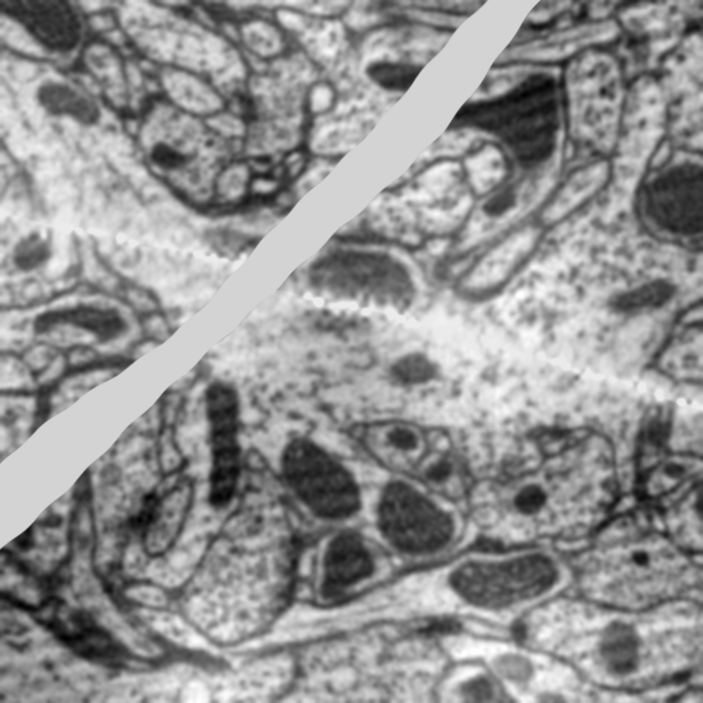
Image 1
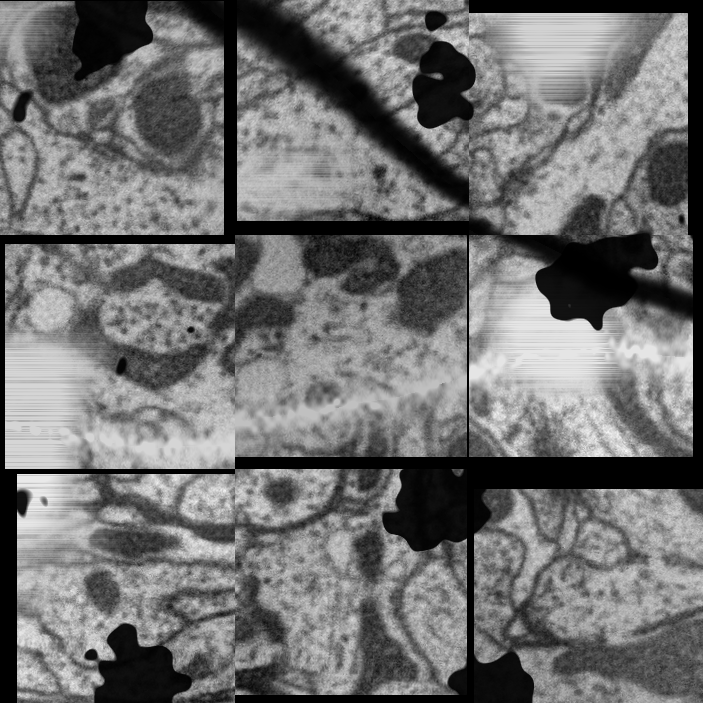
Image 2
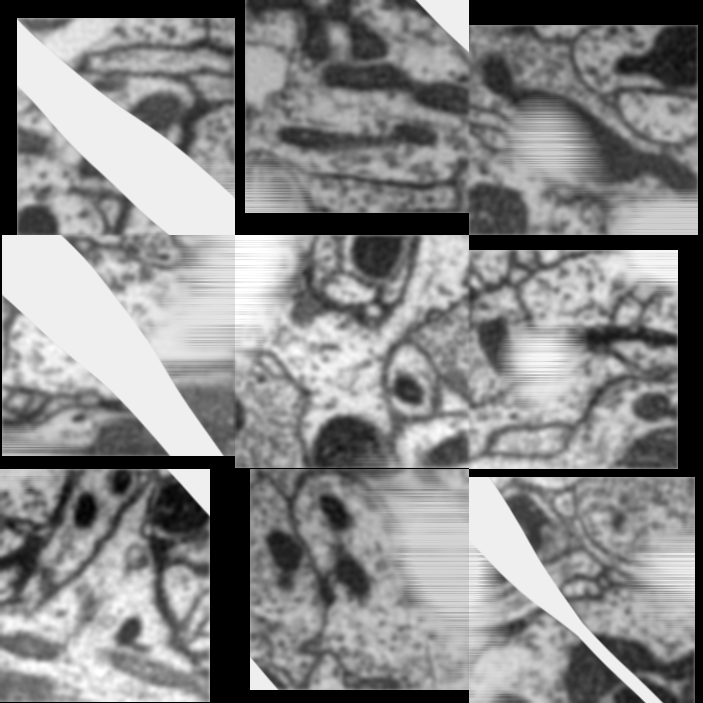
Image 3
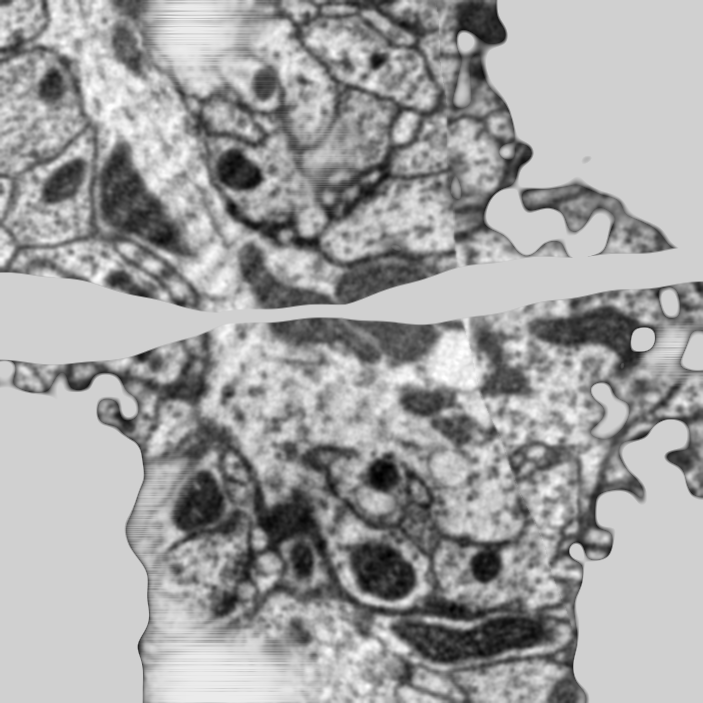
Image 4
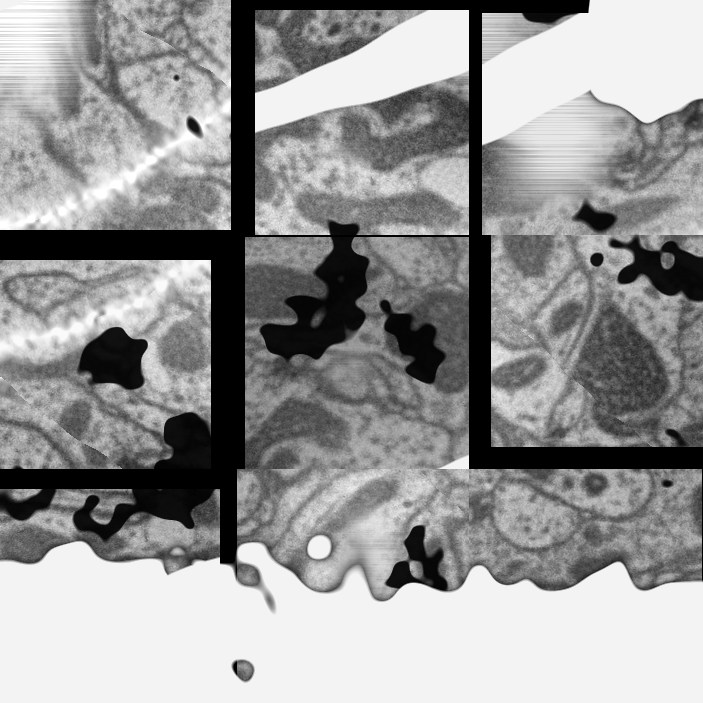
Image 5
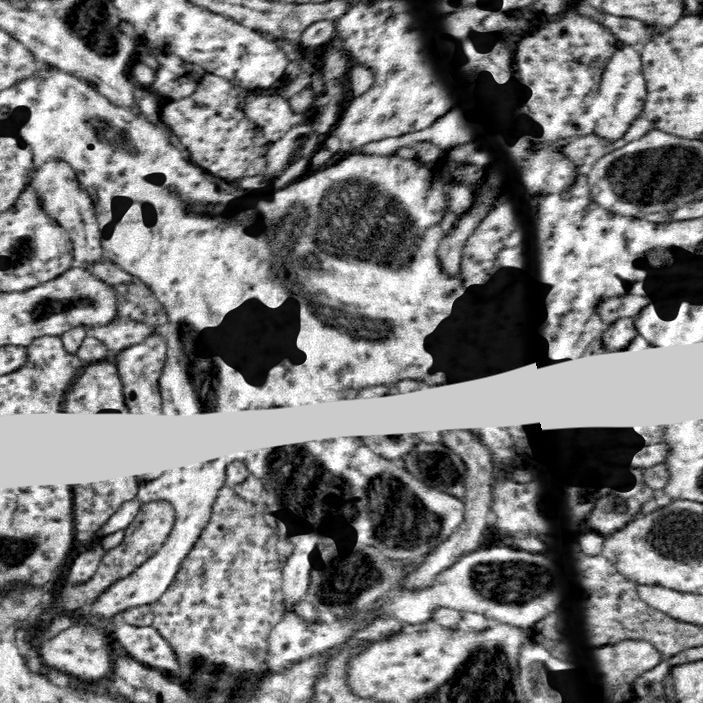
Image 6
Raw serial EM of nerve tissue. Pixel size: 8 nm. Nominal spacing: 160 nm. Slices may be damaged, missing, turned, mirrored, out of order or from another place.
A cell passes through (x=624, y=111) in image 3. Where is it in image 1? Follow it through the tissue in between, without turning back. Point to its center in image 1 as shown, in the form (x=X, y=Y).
(x=164, y=35)

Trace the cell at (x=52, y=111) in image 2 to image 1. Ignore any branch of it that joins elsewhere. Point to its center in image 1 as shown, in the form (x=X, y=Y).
(x=653, y=28)

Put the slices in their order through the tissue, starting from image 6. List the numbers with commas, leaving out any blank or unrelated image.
6, 1, 4, 2, 5, 3

